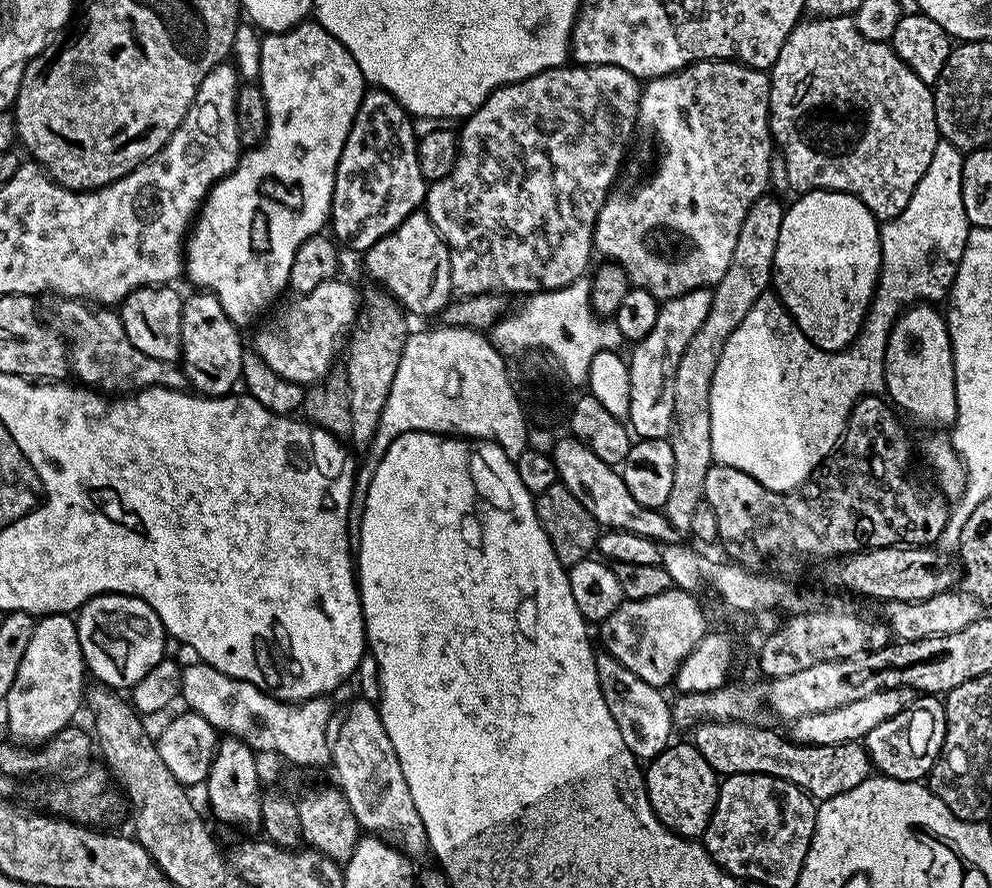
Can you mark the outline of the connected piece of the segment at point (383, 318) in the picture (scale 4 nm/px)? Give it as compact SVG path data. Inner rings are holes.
M380 292L370 293L368 300L366 296L368 313L365 316L363 313L362 316L364 328L357 327L346 344L346 356L348 352L346 379L350 398L350 430L347 439L352 440L353 449L360 448L359 450L367 450L371 439L374 438L375 430L379 428L379 418L383 406L386 405L387 395L390 394L399 359L402 358L405 339L410 332L410 327L408 328L407 322L404 321L406 319L404 309L391 296Z

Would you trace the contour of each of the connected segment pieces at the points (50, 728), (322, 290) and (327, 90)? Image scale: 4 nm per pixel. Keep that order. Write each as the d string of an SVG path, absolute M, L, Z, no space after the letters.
M49 614L39 617L30 634L29 645L22 654L21 664L14 674L13 684L9 694L2 701L4 712L8 715L8 732L13 741L24 746L39 746L52 736L58 736L63 728L69 727L76 716L76 711L82 708L82 699L86 693L86 665L82 646L78 642L78 630L75 619L68 614Z
M333 278L322 282L322 286L314 286L314 290L305 292L295 297L293 304L288 304L260 333L256 336L255 355L263 360L265 366L282 377L301 386L311 386L327 377L336 360L336 355L341 355L350 333L358 320L356 307L361 307L362 300L356 297L356 292L341 278Z
M296 24L285 32L265 35L260 44L258 83L268 107L268 132L259 146L247 149L236 161L236 167L208 191L184 250L186 276L196 283L197 289L214 293L222 302L222 310L237 326L250 323L280 291L288 288L290 266L294 266L298 246L329 223L336 167L350 134L352 115L366 91L364 75L350 50L321 24Z

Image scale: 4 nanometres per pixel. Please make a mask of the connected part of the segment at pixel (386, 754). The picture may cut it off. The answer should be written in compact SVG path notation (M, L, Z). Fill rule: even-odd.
M356 700L348 708L340 729L335 729L330 740L331 761L330 768L336 771L335 783L350 805L354 818L361 831L387 840L409 859L418 858L429 853L428 839L418 810L414 807L414 798L410 795L410 788L402 774L402 766L398 762L398 754L394 754L394 745L390 742L390 734L386 734L386 726L382 726L379 707L368 700Z

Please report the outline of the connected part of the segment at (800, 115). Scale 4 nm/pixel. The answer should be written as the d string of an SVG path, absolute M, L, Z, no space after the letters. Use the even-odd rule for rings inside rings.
M852 16L808 18L797 24L795 30L786 38L778 58L772 63L770 79L772 85L770 86L768 125L772 131L775 147L786 166L788 188L791 191L794 190L793 193L845 192L858 198L880 222L893 220L895 216L902 214L902 210L906 210L906 202L910 202L922 174L926 174L926 166L930 166L930 158L934 158L934 146L939 144L941 139L936 125L933 89L926 82L922 82L922 78L918 78L918 74L914 74L914 70L910 70L902 62L902 58L898 58L891 43L874 42L870 38L862 38L862 34L858 34L858 26Z

